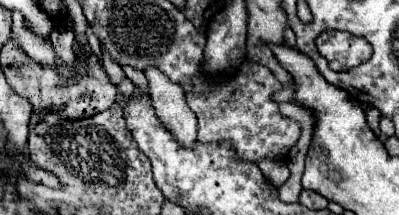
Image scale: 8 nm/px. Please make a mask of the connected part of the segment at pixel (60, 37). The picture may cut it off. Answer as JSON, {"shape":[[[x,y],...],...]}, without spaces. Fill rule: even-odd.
{"shape":[[[70,22],[66,24],[66,28],[54,28],[54,32],[50,34],[50,42],[54,44],[56,54],[58,54],[66,64],[74,66],[76,54],[74,54],[74,50],[72,50],[72,44],[74,44],[74,32],[72,32]]]}

